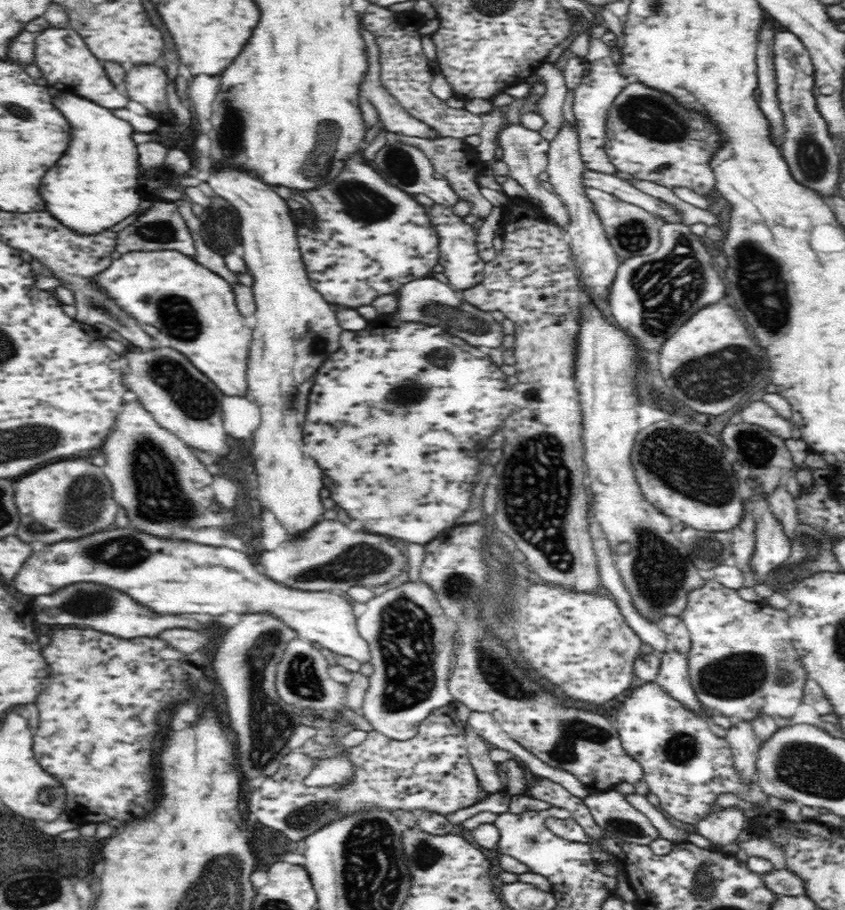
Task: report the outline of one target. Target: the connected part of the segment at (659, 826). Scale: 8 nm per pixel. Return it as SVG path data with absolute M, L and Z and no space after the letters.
M636 792L625 795L627 800L641 811L649 821L658 830L662 839L669 840L674 844L687 841L688 832L674 826L662 812L658 812L657 808L648 802L645 795L639 795Z

